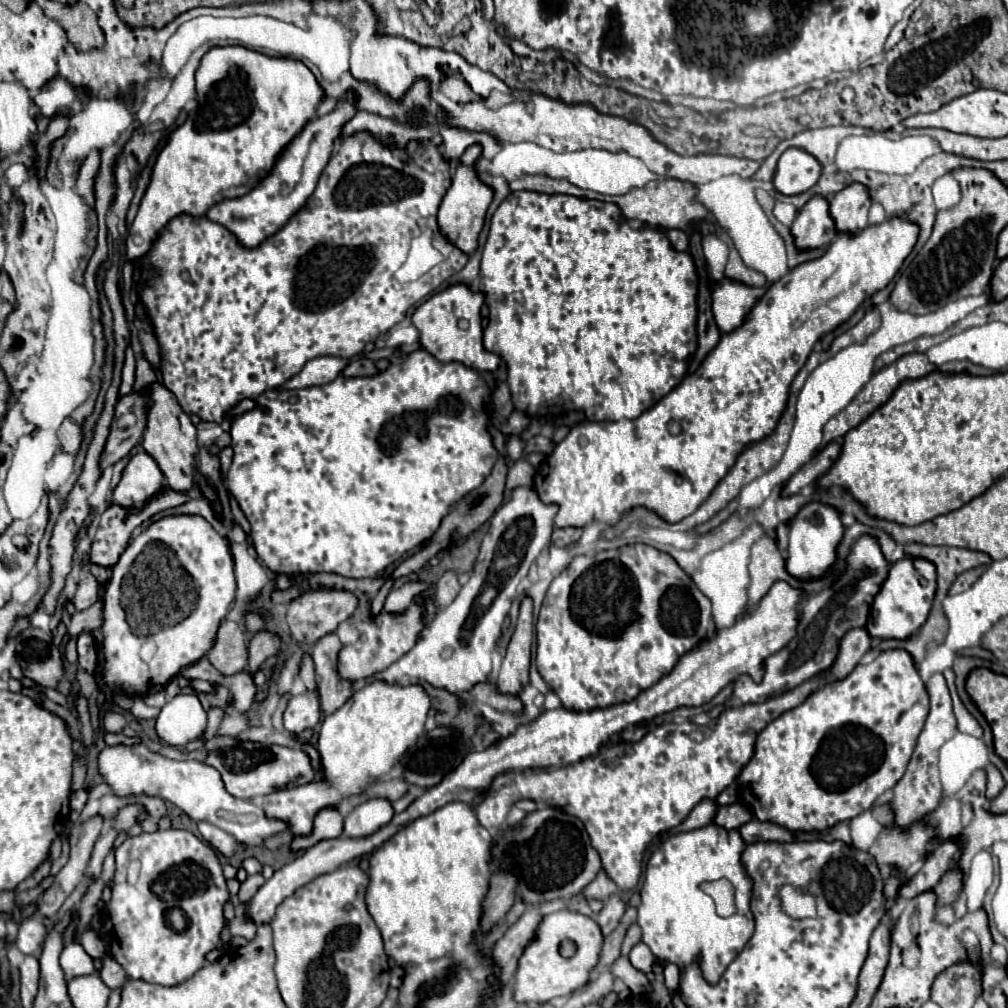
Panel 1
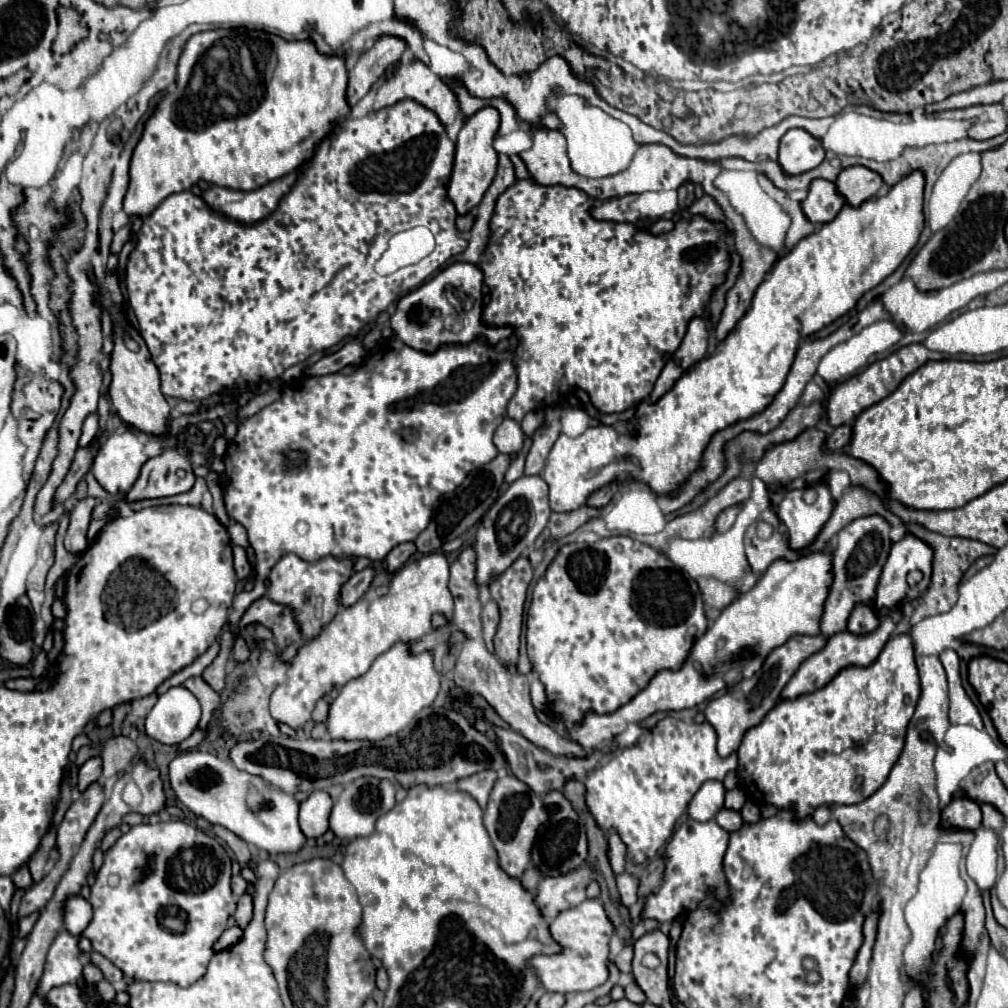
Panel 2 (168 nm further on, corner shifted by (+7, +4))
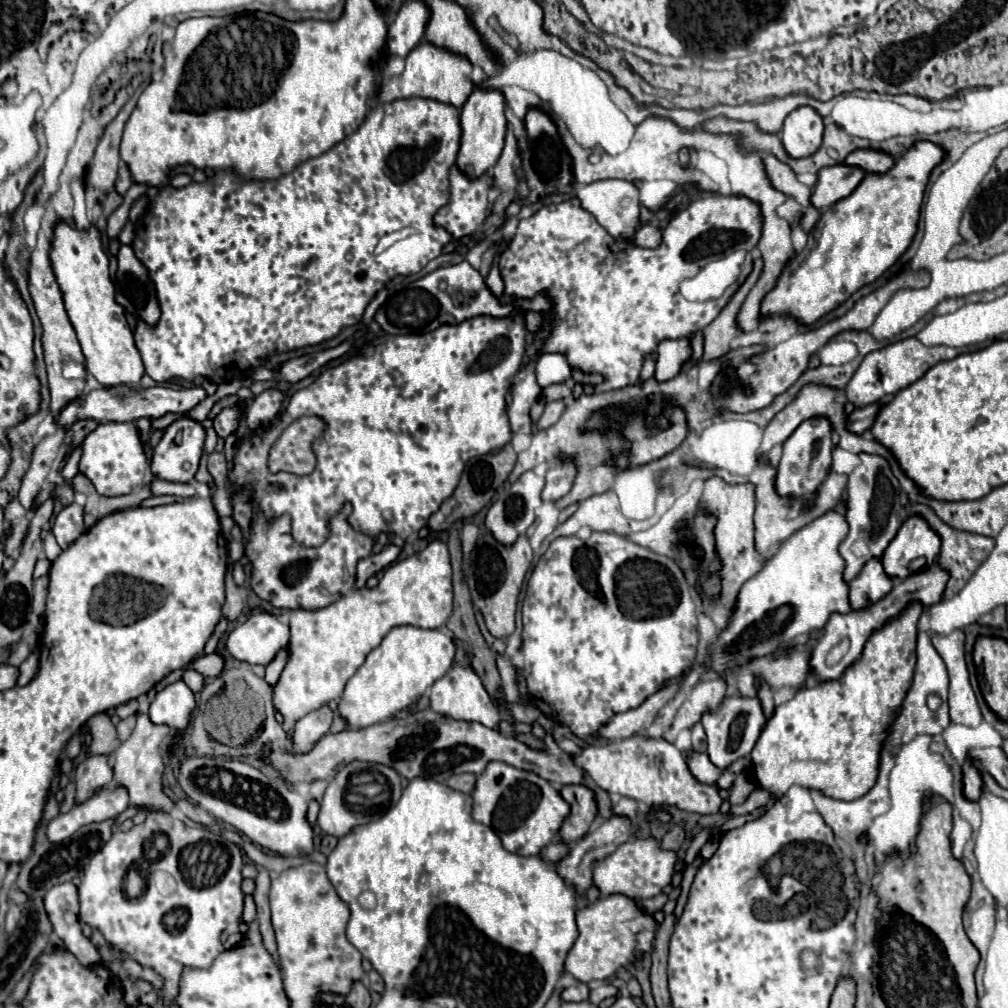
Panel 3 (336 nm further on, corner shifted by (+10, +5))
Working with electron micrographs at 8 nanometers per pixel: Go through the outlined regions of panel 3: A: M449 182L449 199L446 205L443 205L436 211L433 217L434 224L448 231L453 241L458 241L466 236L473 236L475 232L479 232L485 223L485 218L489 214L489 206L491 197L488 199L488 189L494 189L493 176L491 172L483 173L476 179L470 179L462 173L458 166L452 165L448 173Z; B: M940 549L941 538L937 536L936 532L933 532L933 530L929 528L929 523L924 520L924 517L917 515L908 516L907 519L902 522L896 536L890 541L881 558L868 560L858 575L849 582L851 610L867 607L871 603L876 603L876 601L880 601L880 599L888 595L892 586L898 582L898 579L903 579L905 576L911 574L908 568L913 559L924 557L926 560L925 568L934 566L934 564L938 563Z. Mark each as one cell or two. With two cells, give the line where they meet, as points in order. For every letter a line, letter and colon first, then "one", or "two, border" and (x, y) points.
A: one
B: two, border (881, 558), (883, 569), (890, 576), (897, 579)

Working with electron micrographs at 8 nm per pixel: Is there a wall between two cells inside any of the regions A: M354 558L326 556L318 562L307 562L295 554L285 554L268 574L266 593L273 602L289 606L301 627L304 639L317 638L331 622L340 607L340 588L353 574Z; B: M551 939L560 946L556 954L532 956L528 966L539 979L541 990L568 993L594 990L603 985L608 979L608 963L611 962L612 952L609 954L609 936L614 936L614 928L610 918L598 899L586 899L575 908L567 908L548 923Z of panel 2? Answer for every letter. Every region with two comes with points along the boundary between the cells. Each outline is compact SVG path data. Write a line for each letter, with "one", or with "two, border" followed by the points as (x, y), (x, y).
A: one
B: one

